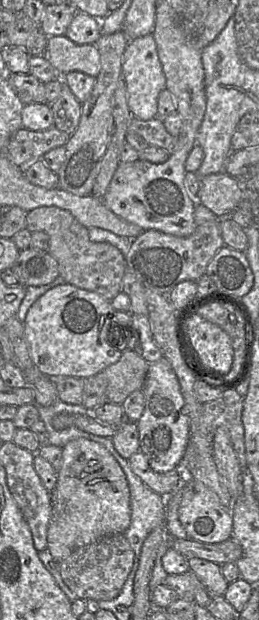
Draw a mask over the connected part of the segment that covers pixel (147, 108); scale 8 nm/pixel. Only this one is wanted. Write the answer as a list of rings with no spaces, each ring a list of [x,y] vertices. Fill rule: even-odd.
[[[153,34],[129,41],[123,55],[122,75],[126,82],[127,102],[133,118],[151,120],[158,115],[158,98],[166,88],[166,77]]]

